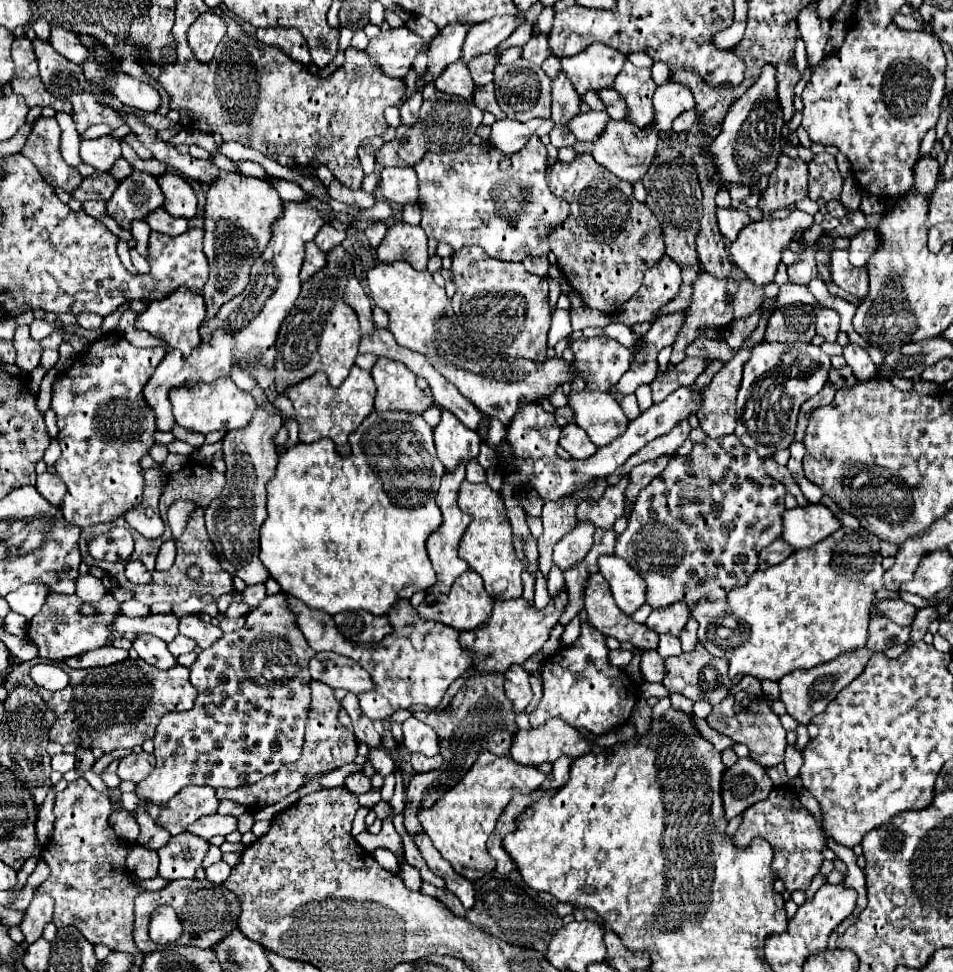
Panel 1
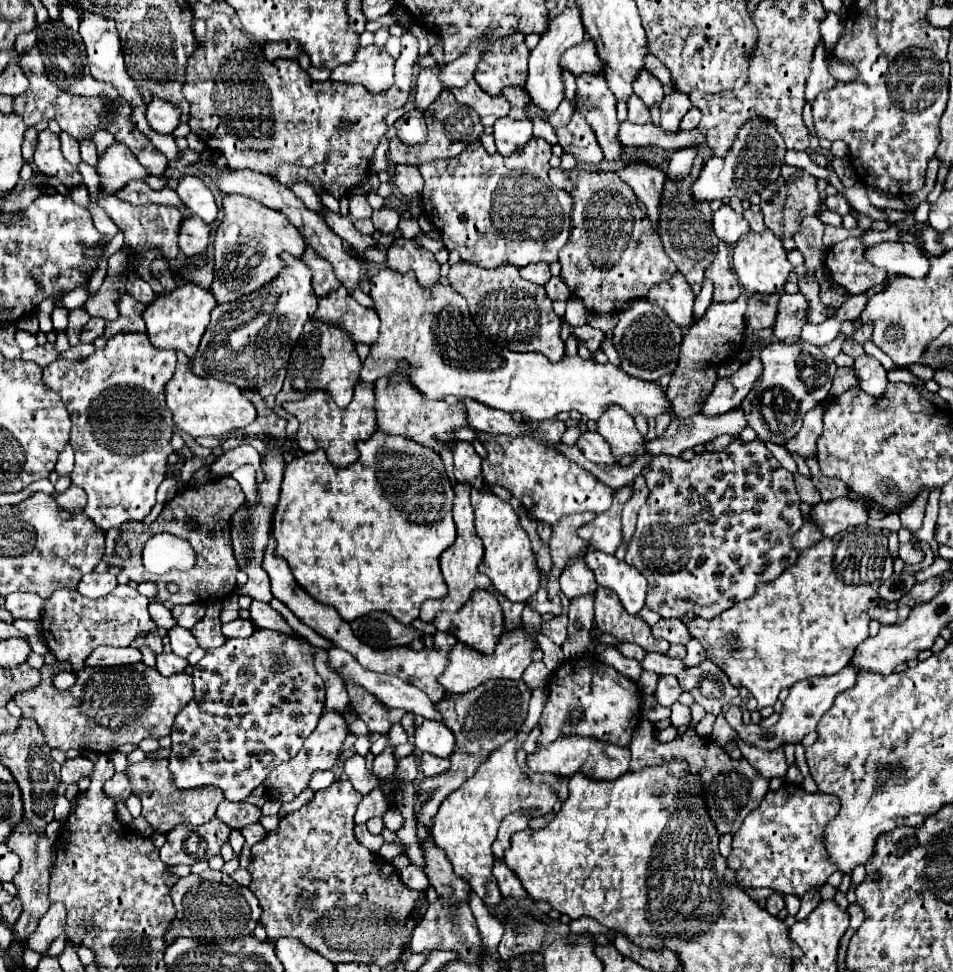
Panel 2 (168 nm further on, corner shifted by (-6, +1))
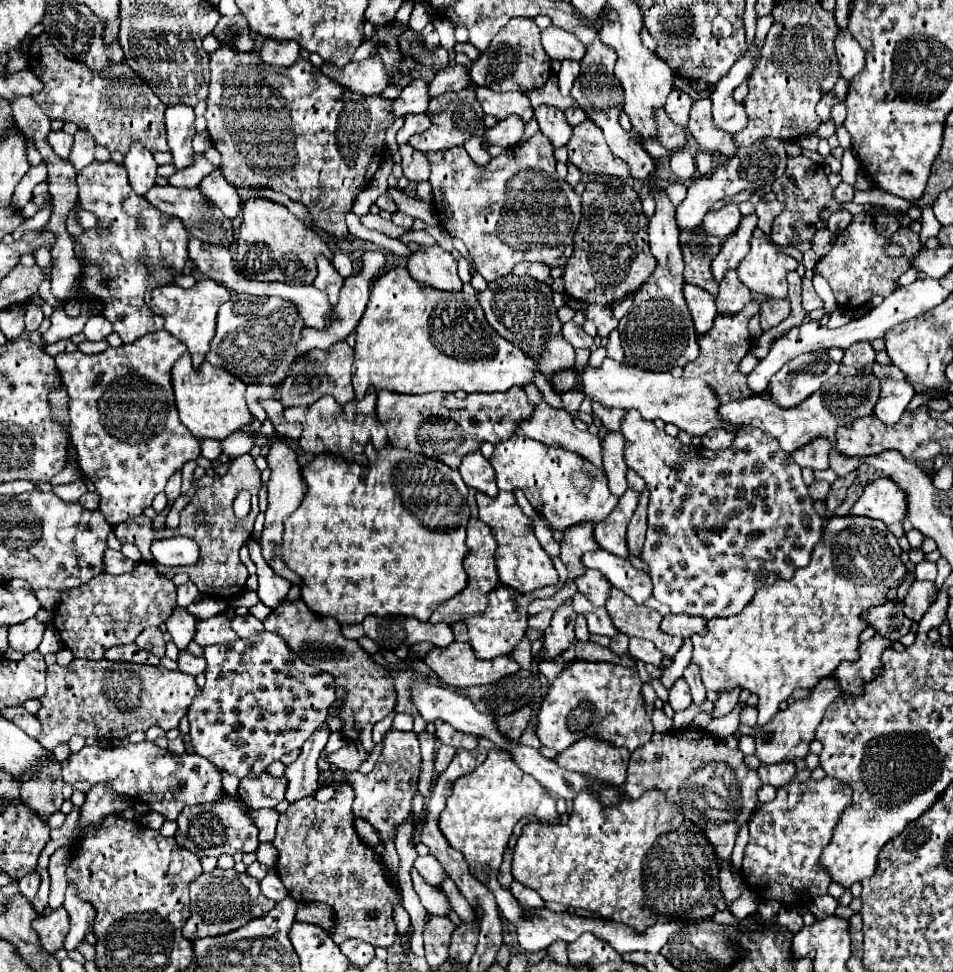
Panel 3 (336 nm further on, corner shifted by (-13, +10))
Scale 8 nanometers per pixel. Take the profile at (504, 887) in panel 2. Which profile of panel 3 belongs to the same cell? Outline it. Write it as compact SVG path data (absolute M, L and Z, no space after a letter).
M513 881L513 883L511 883L511 893L513 893L515 899L517 899L523 907L527 907L527 909L543 907L543 903L545 903L545 901L543 901L535 891L533 891L533 889L521 885L519 881Z

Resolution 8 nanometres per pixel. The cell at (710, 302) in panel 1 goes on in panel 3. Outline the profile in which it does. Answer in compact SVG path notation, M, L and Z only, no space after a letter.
M751 299L745 305L745 309L741 309L739 313L733 313L733 315L719 313L715 317L713 327L705 335L699 337L699 357L693 363L685 365L685 369L683 369L683 377L705 379L721 405L729 403L733 399L749 397L749 391L745 391L745 375L739 373L737 365L747 355L747 351L751 347L751 337L749 337L749 331L747 331L747 323L755 313L759 313L759 301L757 299Z

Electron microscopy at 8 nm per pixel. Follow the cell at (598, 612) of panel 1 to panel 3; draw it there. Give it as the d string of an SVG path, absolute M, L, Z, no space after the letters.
M611 589L607 599L607 611L613 625L625 633L627 637L641 637L655 643L655 647L667 655L669 659L679 651L683 645L681 637L671 637L661 631L661 613L655 609L647 609L645 605L633 603L625 593Z

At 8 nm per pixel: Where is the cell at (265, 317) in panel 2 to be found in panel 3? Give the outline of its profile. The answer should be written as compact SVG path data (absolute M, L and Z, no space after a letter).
M233 293L227 303L221 305L219 315L217 315L217 329L215 337L211 341L211 349L207 353L207 361L227 369L229 373L237 375L243 383L261 383L261 385L279 385L285 377L289 367L293 365L293 359L297 355L295 345L301 339L305 323L303 317L299 315L297 307L281 297L249 297L249 295L239 295Z

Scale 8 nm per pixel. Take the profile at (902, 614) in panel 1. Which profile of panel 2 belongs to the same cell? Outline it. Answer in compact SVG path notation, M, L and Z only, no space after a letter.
M902 606L902 608L896 608L896 610L884 610L884 608L874 608L870 610L870 618L880 622L880 624L900 624L902 620L906 620L910 614L910 608Z

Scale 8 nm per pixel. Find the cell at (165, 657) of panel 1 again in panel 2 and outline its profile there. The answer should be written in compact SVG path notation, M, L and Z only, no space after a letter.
M162 652L162 654L156 656L156 668L158 668L158 672L160 672L162 676L172 676L172 674L184 672L186 666L188 666L188 660L186 660L186 658L178 658L178 656L174 656L172 652L170 652L170 654Z

